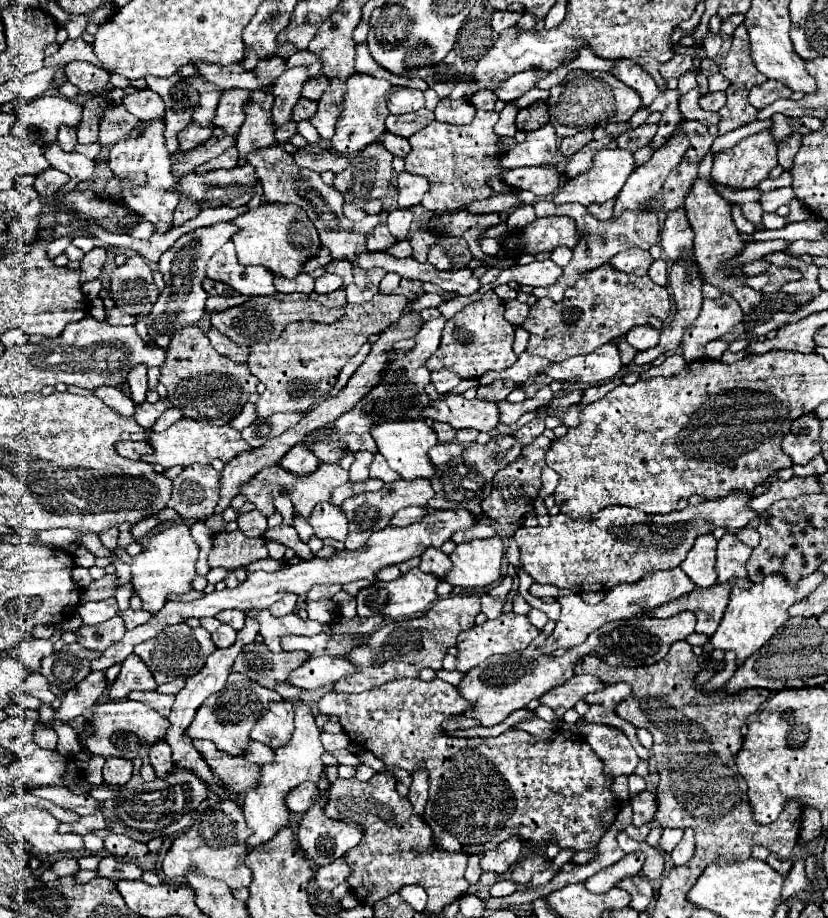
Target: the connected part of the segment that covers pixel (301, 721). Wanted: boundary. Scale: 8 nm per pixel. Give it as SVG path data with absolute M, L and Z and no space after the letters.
M297 704L295 706L295 732L291 742L285 748L275 750L275 762L261 768L259 786L255 790L245 792L243 796L243 812L247 818L247 826L253 830L253 836L247 838L247 850L265 844L271 840L281 828L291 824L291 814L285 804L285 796L303 782L317 782L323 774L323 762L321 756L325 752L321 740L321 730L315 726L315 716L309 706Z

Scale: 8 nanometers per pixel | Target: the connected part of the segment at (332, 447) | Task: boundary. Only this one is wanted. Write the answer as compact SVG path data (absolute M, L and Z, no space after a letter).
M319 428L311 432L305 440L305 446L313 450L321 462L337 462L341 458L341 452L345 450L351 450L351 452L369 450L373 454L379 452L371 434L339 436L333 432L333 428Z

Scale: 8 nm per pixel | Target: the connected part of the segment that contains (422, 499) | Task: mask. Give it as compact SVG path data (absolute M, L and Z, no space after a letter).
M417 478L413 482L397 480L393 484L385 484L377 492L365 492L365 494L357 494L357 496L347 498L341 504L341 508L345 508L345 514L349 518L349 536L345 540L345 548L347 550L361 548L365 544L365 540L371 536L371 532L381 530L389 524L389 520L393 518L395 512L399 512L405 506L427 506L427 502L431 498L433 498L433 488L431 488L429 480L425 480L425 478Z

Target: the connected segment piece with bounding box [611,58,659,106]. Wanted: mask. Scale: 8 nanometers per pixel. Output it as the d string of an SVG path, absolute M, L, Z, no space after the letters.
M625 58L613 60L611 74L617 80L625 82L627 86L631 86L633 90L637 90L641 94L643 106L649 106L655 100L655 96L659 94L659 88L653 82L653 78L637 62L633 62L633 60L625 60Z

